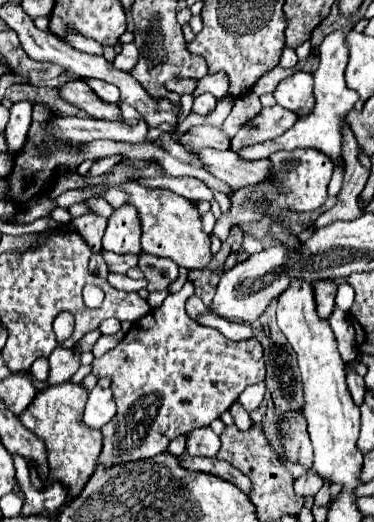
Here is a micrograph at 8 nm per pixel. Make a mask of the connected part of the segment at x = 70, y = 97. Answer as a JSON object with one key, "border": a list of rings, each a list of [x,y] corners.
{"border":[[[72,80],[72,82],[60,84],[58,94],[68,104],[84,110],[90,118],[122,122],[120,104],[102,104],[102,100],[98,100],[98,96],[94,96],[94,92],[90,92],[90,88],[86,88],[86,82],[82,82],[82,80]]]}

